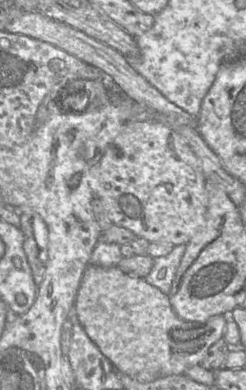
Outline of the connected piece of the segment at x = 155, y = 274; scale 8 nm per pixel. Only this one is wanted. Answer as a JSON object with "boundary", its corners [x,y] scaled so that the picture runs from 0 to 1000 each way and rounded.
{"boundary":[[[740,626],[711,631],[675,656],[622,662],[622,685],[585,718],[610,731],[646,738],[663,751],[687,759],[752,641],[756,628]]]}

